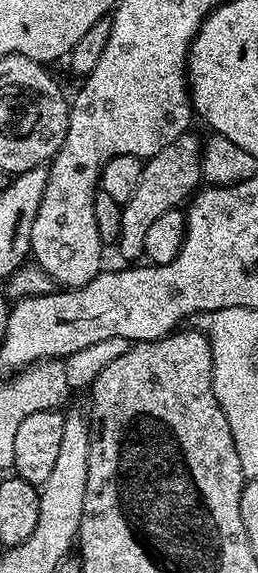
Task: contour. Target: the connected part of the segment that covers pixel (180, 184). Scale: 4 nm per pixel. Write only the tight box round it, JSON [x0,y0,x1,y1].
[118,134,204,261]

